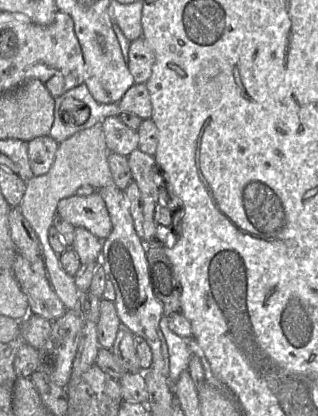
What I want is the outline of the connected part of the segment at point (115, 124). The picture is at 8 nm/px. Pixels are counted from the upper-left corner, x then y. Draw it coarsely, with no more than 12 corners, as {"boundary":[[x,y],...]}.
{"boundary":[[119,116],[101,124],[112,153],[128,156],[138,148],[139,136]]}

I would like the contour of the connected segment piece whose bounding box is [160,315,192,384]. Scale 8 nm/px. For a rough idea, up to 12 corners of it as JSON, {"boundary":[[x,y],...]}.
{"boundary":[[162,316],[160,329],[169,354],[168,381],[175,384],[188,369],[192,355],[188,340],[169,328]]}

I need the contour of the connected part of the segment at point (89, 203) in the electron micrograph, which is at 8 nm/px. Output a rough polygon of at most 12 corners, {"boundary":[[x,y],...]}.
{"boundary":[[97,190],[58,203],[56,214],[100,240],[112,223]]}

